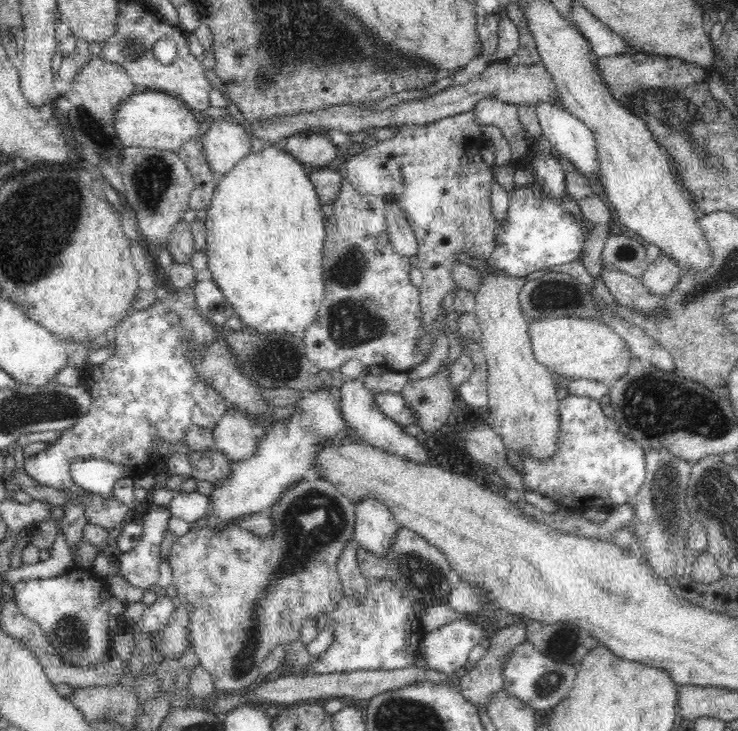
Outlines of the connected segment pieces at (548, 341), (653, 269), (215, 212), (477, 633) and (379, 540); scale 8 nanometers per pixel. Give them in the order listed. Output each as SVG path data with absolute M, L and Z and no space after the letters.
M540 317L529 322L529 335L536 362L570 380L584 378L610 385L629 369L632 354L627 342L596 318Z
M661 252L661 255L649 264L640 279L650 293L662 297L674 290L674 286L680 282L681 272L676 261Z
M268 145L263 148L260 154L246 154L220 178L216 185L216 190L212 196L210 206L207 207L207 216L205 225L207 228L207 265L213 281L216 286L223 292L225 300L228 301L235 310L235 316L240 318L244 324L251 327L260 334L292 334L304 333L306 328L316 320L318 309L324 298L325 282L323 277L323 246L326 238L325 220L327 216L322 213L322 203L317 197L315 186L311 183L310 174L306 164L299 161L291 151L280 150L278 146Z
M462 617L425 632L417 652L421 652L429 669L450 675L466 666L469 652L482 640L486 637L481 628Z
M372 498L358 500L354 506L356 520L353 540L364 550L384 554L399 528L392 511L380 500Z

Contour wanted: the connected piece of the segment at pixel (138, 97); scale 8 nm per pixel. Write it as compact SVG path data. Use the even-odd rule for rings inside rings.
M140 91L122 102L112 116L113 132L124 146L179 152L180 146L198 135L198 120L179 99L159 91Z

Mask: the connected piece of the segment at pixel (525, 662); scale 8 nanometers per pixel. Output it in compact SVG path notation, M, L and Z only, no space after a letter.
M526 640L514 647L503 662L503 690L534 710L554 708L568 696L574 686L579 667L574 664L556 662L536 650L534 644Z

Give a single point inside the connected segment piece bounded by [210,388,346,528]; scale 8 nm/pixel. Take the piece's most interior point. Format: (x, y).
(286, 454)

